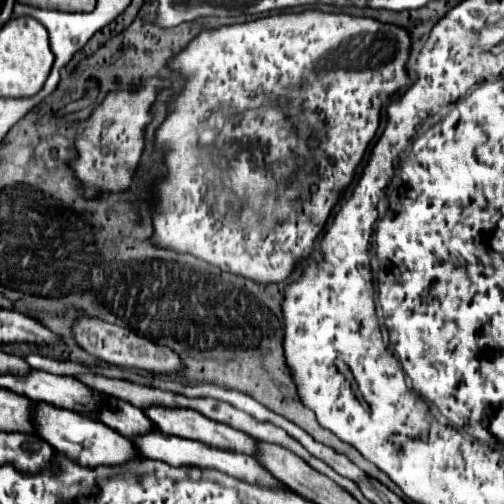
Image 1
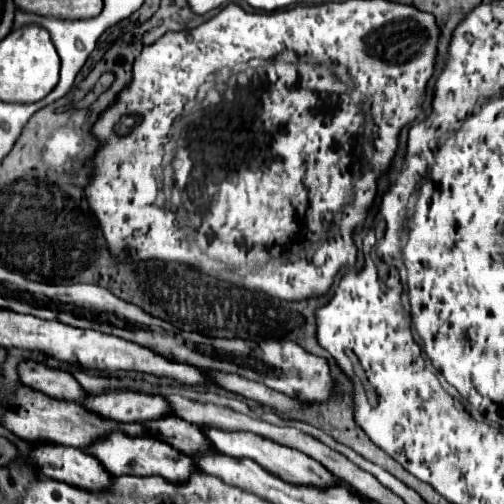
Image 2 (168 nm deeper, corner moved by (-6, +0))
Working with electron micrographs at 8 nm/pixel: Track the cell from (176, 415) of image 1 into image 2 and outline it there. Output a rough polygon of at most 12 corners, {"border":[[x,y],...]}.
{"border":[[203,428],[217,452],[251,458],[295,486],[339,478],[303,452],[251,432]]}

